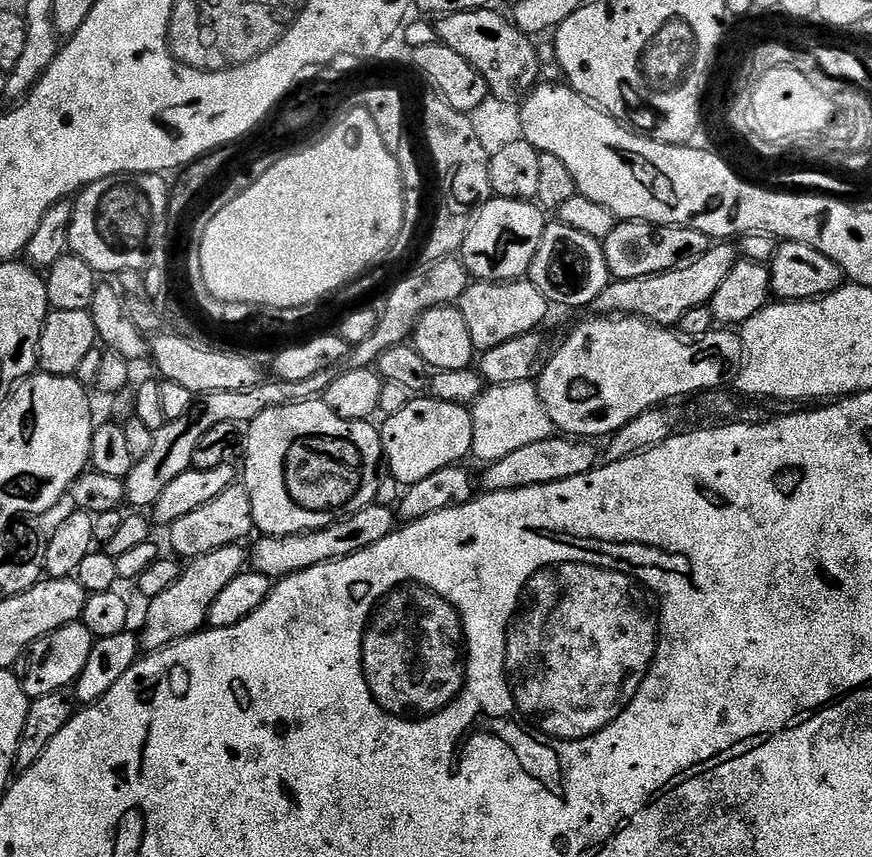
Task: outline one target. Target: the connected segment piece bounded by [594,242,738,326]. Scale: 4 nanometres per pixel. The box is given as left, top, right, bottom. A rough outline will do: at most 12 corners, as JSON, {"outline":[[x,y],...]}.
{"outline":[[735,243],[646,278],[612,280],[600,314],[679,325],[734,270]]}

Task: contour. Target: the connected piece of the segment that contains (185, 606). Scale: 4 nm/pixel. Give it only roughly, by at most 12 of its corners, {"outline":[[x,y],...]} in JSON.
{"outline":[[231,544],[196,557],[147,601],[138,644],[162,650],[207,625],[210,602],[249,567]]}

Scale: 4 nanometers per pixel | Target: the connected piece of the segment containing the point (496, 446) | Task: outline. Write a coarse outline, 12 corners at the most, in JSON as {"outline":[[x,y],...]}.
{"outline":[[532,382],[485,387],[471,455],[485,465],[554,436]]}

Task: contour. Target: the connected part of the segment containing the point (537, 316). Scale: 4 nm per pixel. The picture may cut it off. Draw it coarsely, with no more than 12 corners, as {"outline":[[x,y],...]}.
{"outline":[[528,278],[469,283],[477,353],[536,332],[550,311]]}

